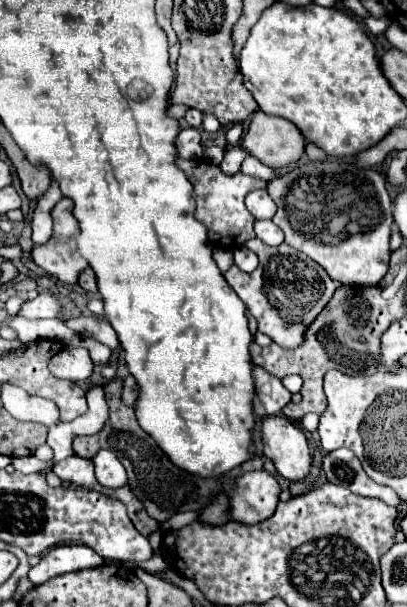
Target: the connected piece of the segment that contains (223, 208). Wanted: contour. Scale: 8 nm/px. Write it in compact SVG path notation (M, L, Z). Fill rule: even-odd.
M179 158L177 166L181 170L185 170L189 182L195 188L195 202L197 202L195 218L201 224L205 224L207 236L209 236L213 246L237 248L237 246L243 246L247 240L255 238L255 232L253 232L255 218L249 214L243 200L255 188L265 188L267 182L263 182L259 178L253 178L253 176L247 176L247 174L241 174L241 172L237 172L233 176L227 176L227 174L221 172L219 166L211 164L209 160L203 160L203 158L195 158L195 160L181 160Z

